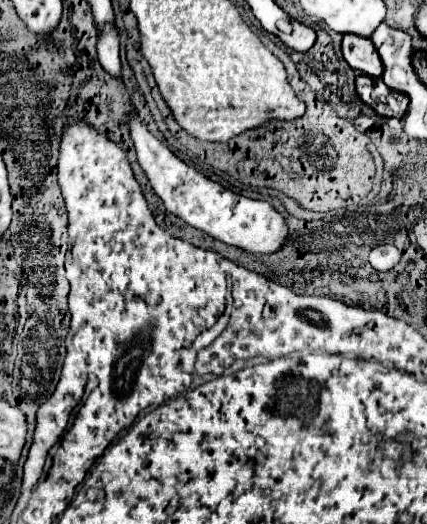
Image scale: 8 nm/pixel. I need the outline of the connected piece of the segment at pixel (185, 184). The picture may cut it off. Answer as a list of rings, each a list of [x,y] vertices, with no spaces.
[[[137,116],[131,120],[131,134],[133,134],[135,150],[137,150],[137,160],[139,160],[141,168],[145,170],[153,190],[163,200],[167,212],[179,216],[189,226],[207,232],[215,240],[221,240],[229,246],[243,248],[247,252],[269,254],[283,246],[283,242],[287,238],[287,224],[269,202],[235,194],[235,192],[223,188],[221,184],[205,178],[193,166],[189,166],[181,158],[177,158],[167,146],[163,146],[141,124],[141,120]]]

